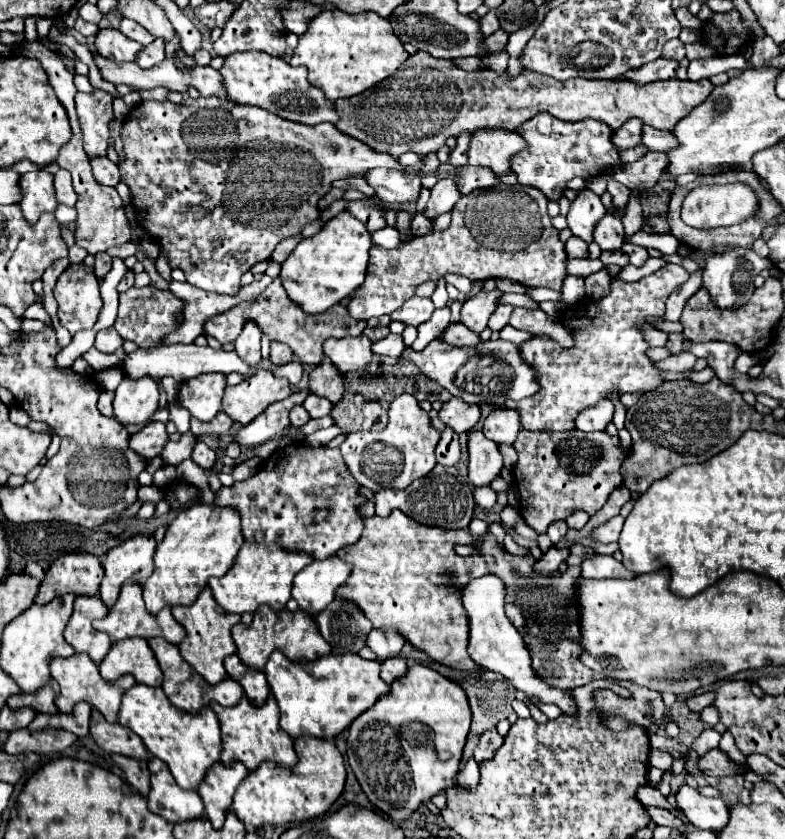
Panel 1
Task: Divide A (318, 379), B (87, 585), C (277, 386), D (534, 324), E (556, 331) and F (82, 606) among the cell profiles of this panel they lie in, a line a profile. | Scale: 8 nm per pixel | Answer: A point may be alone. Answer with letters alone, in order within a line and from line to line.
A
B
C
D E
F

